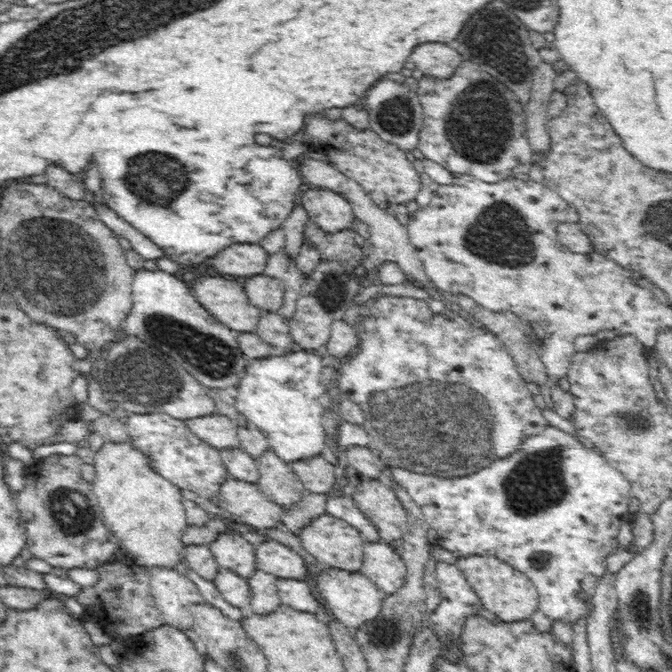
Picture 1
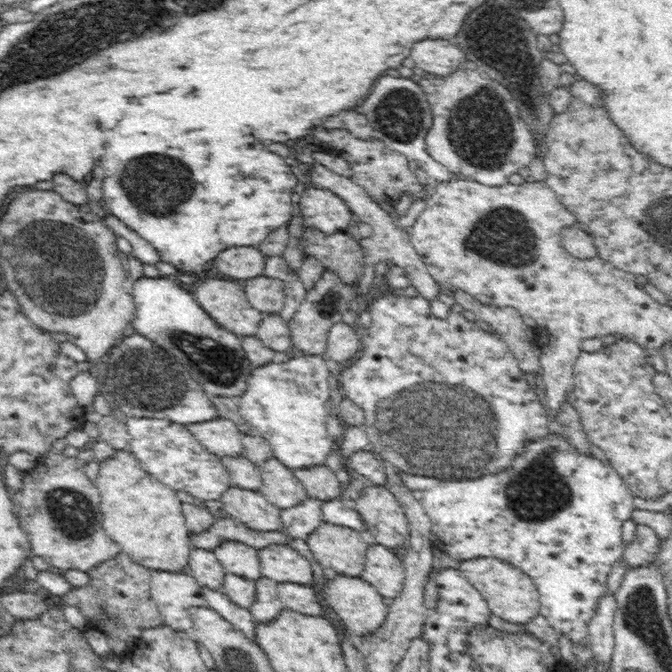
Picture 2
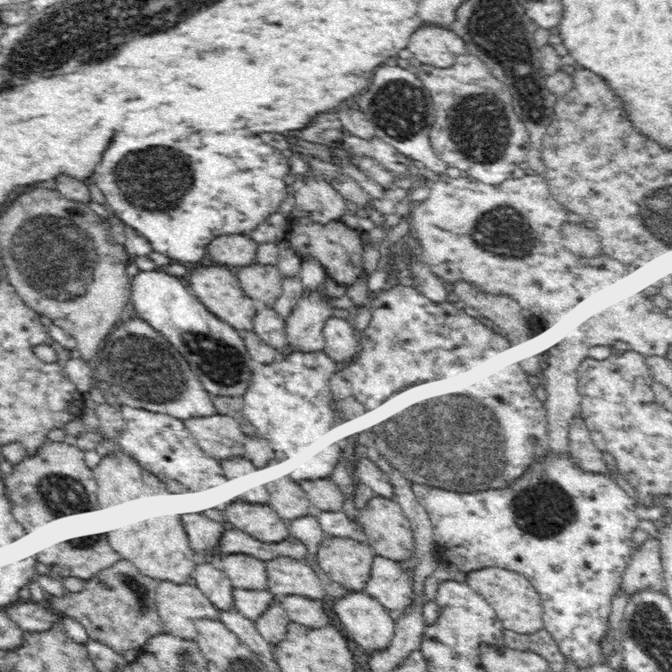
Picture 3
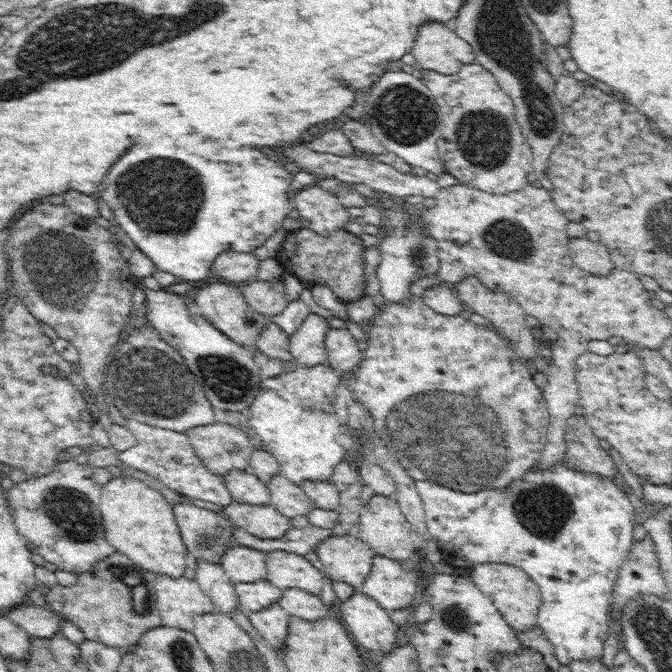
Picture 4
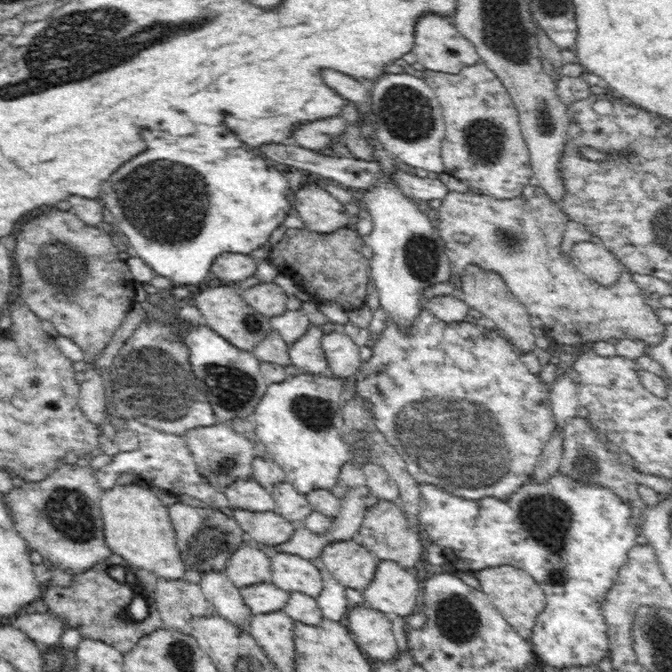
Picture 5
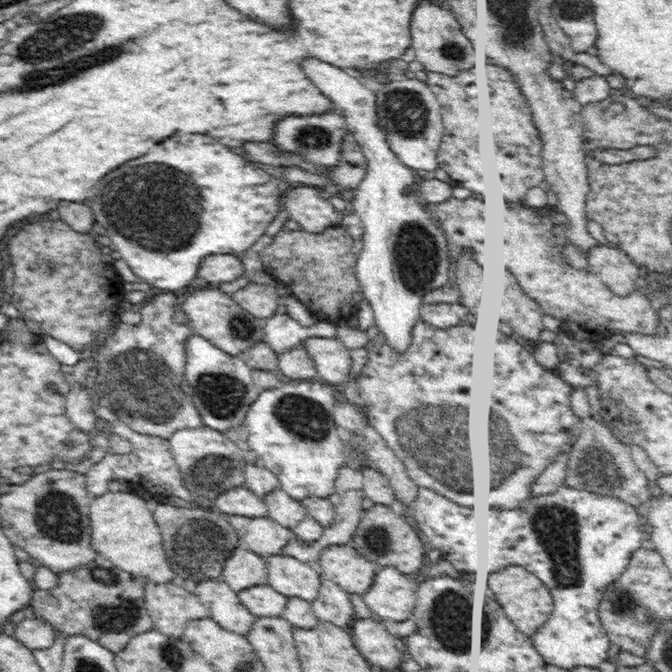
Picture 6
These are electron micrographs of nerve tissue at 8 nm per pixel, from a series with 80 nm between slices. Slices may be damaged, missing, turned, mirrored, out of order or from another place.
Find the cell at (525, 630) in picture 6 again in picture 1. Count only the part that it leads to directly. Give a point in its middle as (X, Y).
(507, 593)

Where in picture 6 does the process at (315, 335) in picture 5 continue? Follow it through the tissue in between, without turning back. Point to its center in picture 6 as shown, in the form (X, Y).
(296, 363)

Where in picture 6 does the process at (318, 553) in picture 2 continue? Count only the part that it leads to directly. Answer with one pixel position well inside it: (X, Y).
(353, 572)

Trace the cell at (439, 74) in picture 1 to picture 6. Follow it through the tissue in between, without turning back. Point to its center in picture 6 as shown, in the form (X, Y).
(436, 36)

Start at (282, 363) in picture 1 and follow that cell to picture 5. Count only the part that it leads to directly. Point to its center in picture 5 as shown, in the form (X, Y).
(300, 421)

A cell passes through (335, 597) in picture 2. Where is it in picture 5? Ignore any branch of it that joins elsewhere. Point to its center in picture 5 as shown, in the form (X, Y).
(373, 630)

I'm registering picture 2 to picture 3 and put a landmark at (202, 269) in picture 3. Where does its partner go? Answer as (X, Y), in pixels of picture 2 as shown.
(208, 284)

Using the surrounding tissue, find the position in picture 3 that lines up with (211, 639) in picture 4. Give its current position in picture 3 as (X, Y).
(215, 648)

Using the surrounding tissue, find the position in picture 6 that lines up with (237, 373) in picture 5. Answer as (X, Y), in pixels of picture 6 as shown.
(224, 374)

